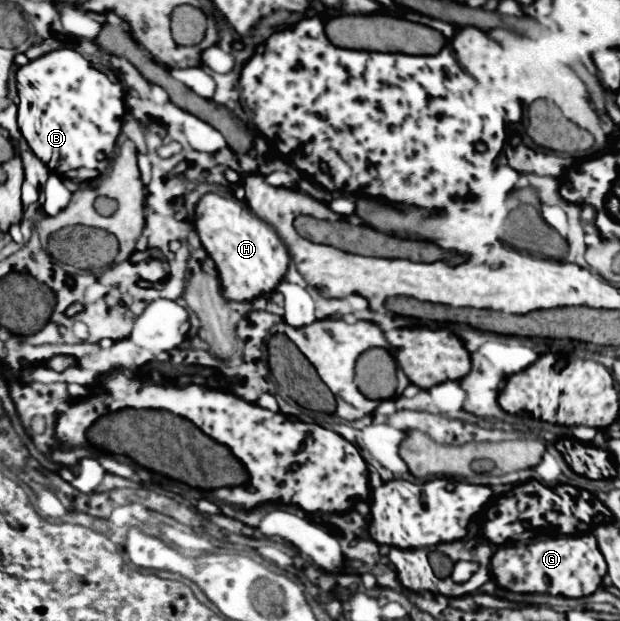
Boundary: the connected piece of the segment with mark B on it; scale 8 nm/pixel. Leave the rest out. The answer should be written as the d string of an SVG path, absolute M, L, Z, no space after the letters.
M57 49L47 55L29 61L17 69L17 123L21 135L25 137L31 151L49 167L53 173L65 173L69 169L95 169L103 171L115 149L115 139L121 129L121 119L125 115L125 91L121 85L113 83L105 73L97 71L87 59L83 59L75 49Z

